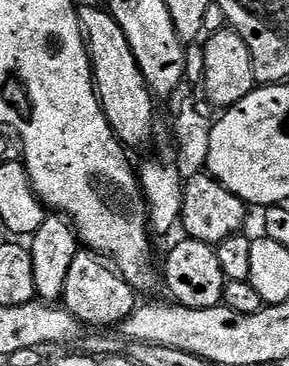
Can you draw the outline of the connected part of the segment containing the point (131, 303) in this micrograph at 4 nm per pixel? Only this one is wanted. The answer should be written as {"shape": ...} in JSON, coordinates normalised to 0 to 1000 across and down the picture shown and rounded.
{"shape":[[[277,683],[232,740],[215,831],[249,866],[294,888],[415,891],[478,836],[478,801],[433,770],[370,699],[315,683]]]}

